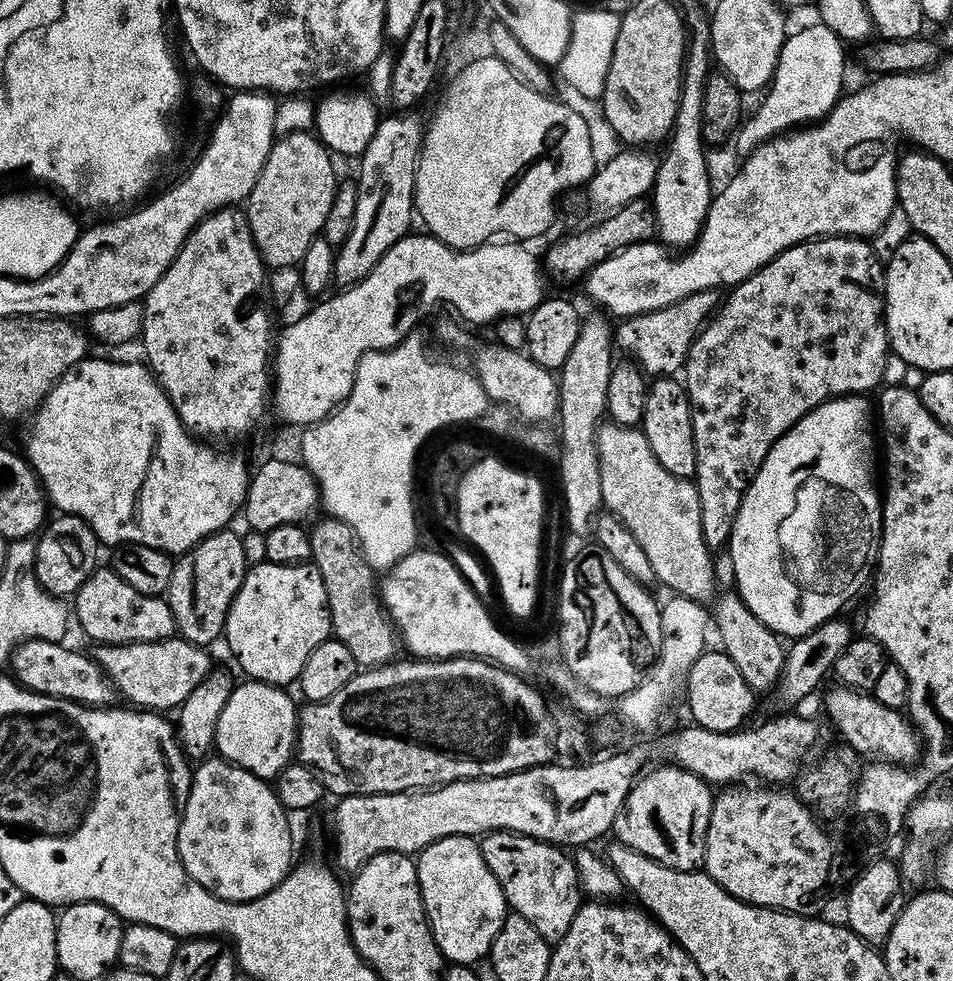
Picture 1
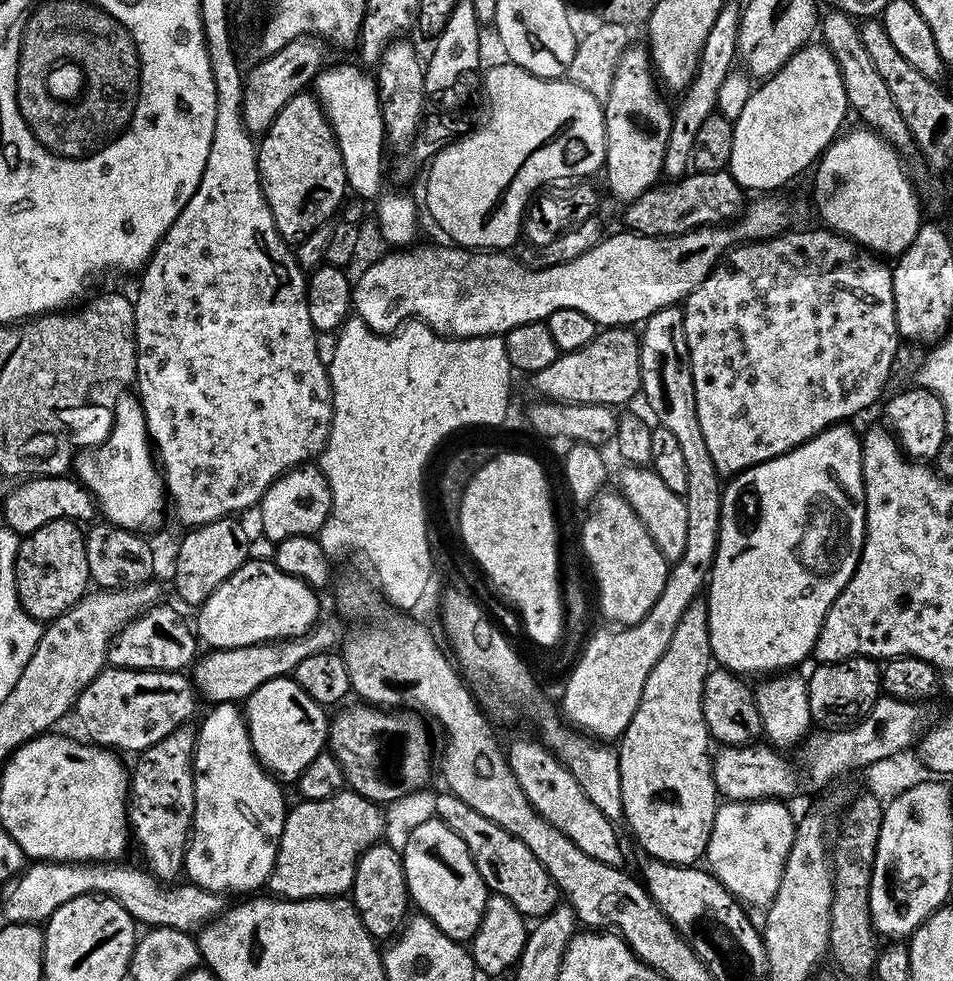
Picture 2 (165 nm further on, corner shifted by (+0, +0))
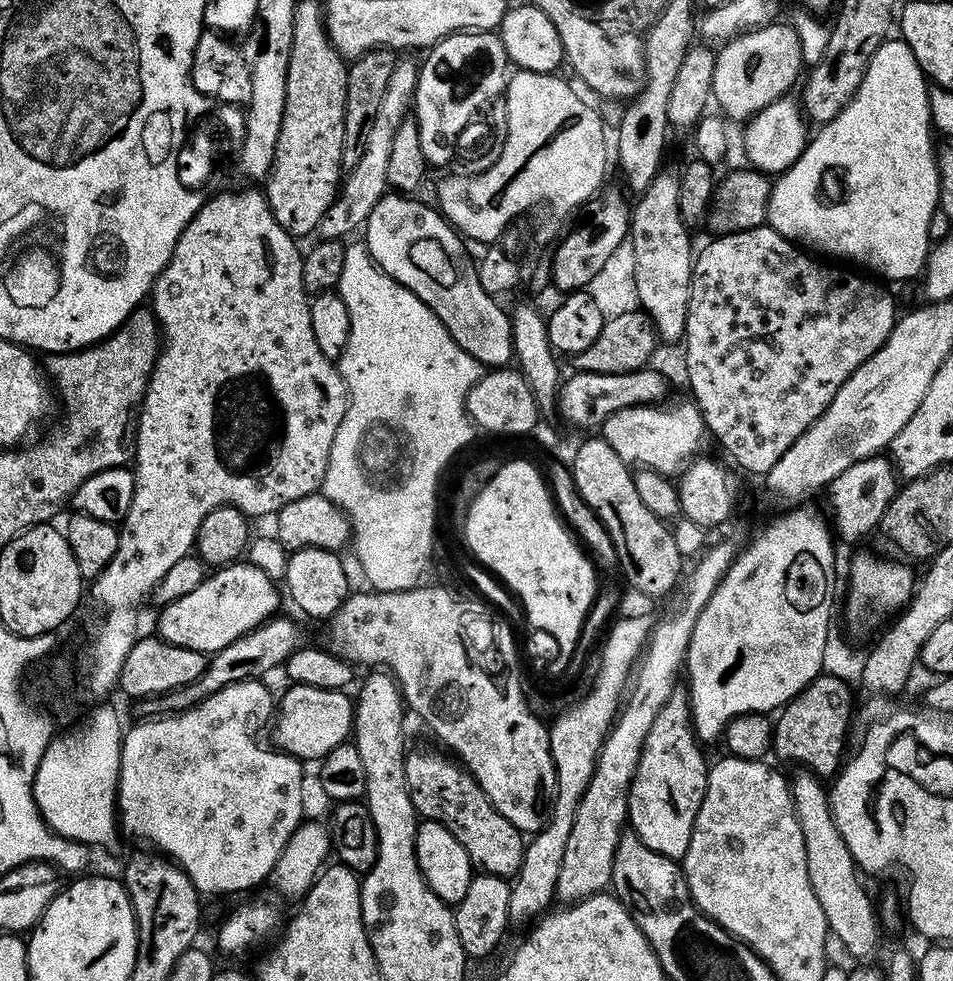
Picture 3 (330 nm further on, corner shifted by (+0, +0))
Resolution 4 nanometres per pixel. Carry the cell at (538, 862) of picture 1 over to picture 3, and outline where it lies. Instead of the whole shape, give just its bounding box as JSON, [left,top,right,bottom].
[404,752,525,878]

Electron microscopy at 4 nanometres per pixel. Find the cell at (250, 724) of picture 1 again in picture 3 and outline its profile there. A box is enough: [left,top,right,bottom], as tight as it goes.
[270,684,354,762]

